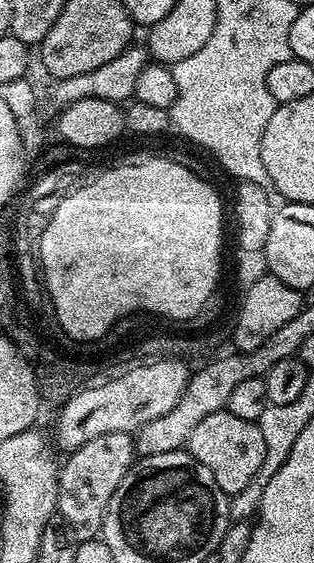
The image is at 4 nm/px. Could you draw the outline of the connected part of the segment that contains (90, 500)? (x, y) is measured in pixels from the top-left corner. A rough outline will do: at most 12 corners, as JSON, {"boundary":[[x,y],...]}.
{"boundary":[[111,432],[60,464],[56,510],[77,541],[104,531],[118,482],[137,459]]}

